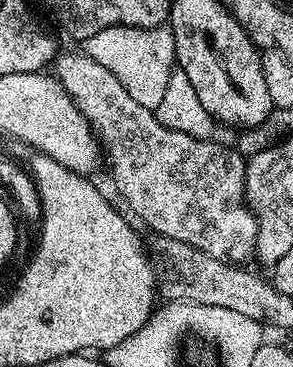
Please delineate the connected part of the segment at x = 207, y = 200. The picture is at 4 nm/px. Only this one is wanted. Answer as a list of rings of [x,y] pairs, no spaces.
[[[82,51],[63,53],[55,58],[54,76],[91,126],[103,156],[108,156],[112,181],[121,199],[132,208],[131,216],[141,217],[153,229],[153,234],[182,239],[182,243],[190,243],[190,247],[196,247],[219,261],[248,263],[253,260],[259,226],[244,199],[245,158],[235,148],[219,145],[216,139],[194,139],[194,135],[162,127],[155,112],[142,107],[142,103],[134,103],[134,99],[126,95],[126,87],[122,87],[106,67],[94,63],[94,59]]]

